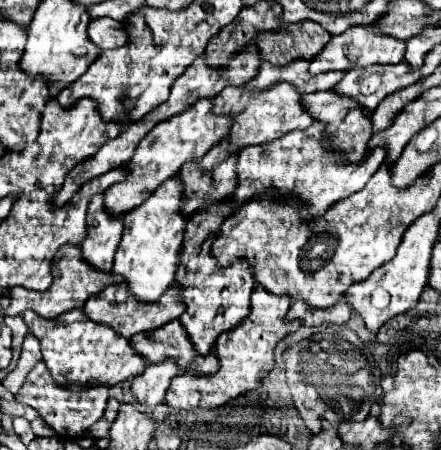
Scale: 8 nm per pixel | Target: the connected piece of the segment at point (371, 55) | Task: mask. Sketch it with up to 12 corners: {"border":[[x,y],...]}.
{"border":[[376,25],[330,37],[310,73],[404,61],[406,41]]}

